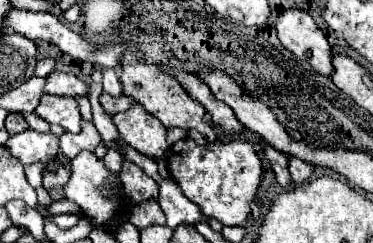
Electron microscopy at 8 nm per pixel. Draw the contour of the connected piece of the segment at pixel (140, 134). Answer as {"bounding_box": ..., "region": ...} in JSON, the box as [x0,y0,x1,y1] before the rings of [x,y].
{"bounding_box":[114,102,168,158],"region":[[[134,102],[126,112],[118,112],[114,116],[114,124],[120,132],[120,138],[134,150],[150,158],[162,158],[168,152],[166,128],[138,102]]]}

